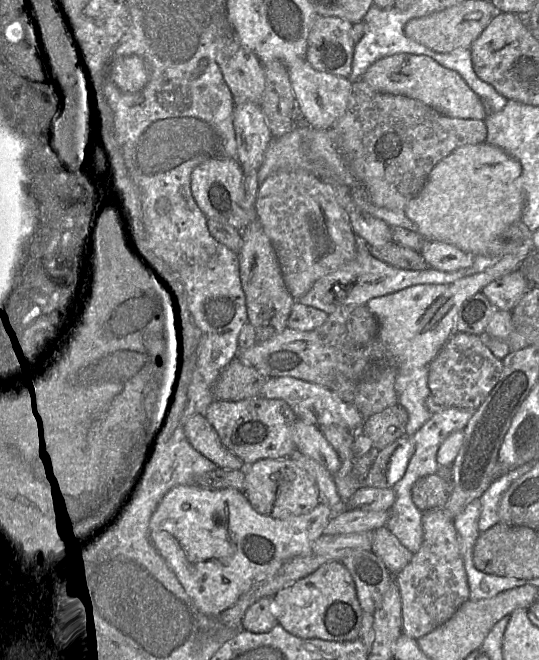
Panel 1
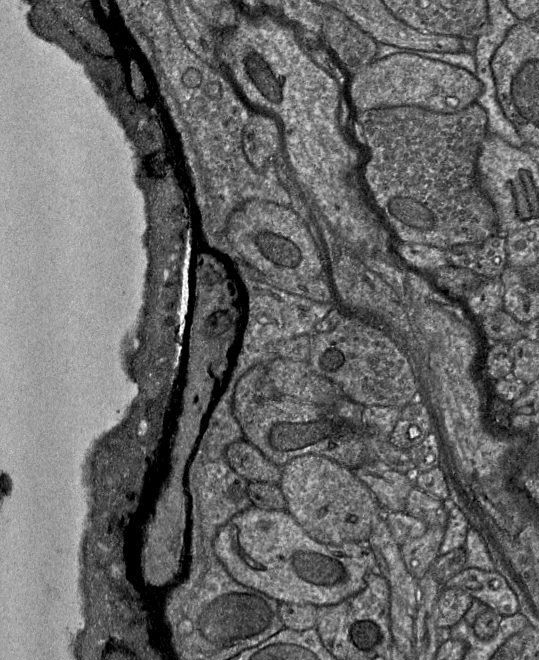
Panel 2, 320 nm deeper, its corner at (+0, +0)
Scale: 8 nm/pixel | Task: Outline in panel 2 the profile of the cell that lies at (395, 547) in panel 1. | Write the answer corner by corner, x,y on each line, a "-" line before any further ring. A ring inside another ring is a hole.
464,568
443,584
443,588
461,589
501,616
519,612
515,593
498,572

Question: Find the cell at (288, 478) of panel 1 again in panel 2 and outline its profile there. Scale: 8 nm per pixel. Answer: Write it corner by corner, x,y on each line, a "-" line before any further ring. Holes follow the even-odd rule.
316,454
295,457
281,469
278,485
287,503
286,510
311,538
329,545
340,545
349,541
366,543
372,527
384,514
384,510
370,489
356,477
353,469

